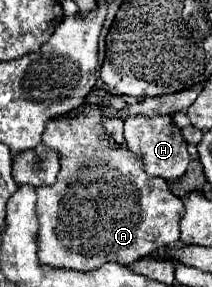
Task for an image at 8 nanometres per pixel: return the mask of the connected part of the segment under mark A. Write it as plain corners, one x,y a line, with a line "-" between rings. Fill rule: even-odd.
87,107
87,113
77,117
59,117
45,125
43,143
61,155
61,171
55,185
37,189
37,217
39,217
39,263
43,269
73,269
93,271
103,263
115,261
131,265
179,239
179,219
183,215
183,201
171,193
167,183
159,177
149,177
139,157
129,149
113,149
101,125
101,111

